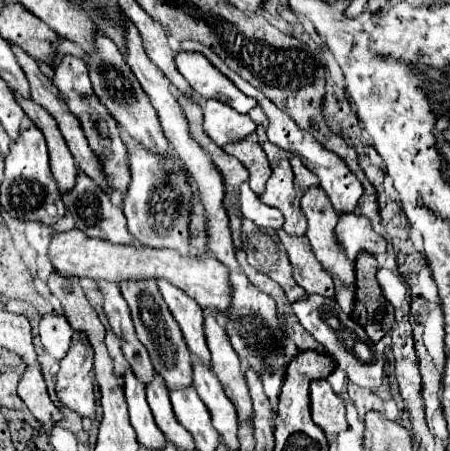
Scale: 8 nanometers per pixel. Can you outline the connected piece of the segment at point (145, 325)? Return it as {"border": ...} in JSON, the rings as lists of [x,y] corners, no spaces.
{"border":[[[127,280],[127,282],[121,282],[119,288],[121,288],[125,302],[131,308],[137,338],[147,348],[153,368],[155,368],[155,374],[163,378],[163,382],[169,390],[189,388],[193,384],[193,356],[183,340],[183,332],[181,332],[179,324],[175,322],[167,304],[161,300],[157,282],[155,280],[137,280],[137,282]]]}

